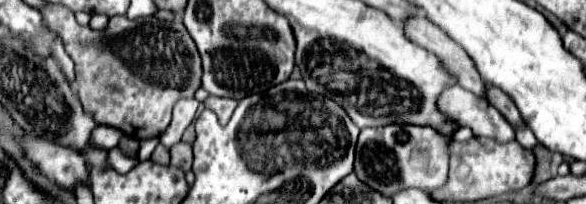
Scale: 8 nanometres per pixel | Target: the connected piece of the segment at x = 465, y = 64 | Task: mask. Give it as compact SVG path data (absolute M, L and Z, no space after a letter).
M426 17L408 19L404 23L404 27L406 27L406 35L410 35L410 39L414 39L414 43L418 43L420 47L426 47L428 51L434 51L446 63L446 67L450 67L450 71L454 71L454 75L458 75L460 87L472 91L478 97L486 97L486 83L482 81L474 61L440 27L436 27Z

